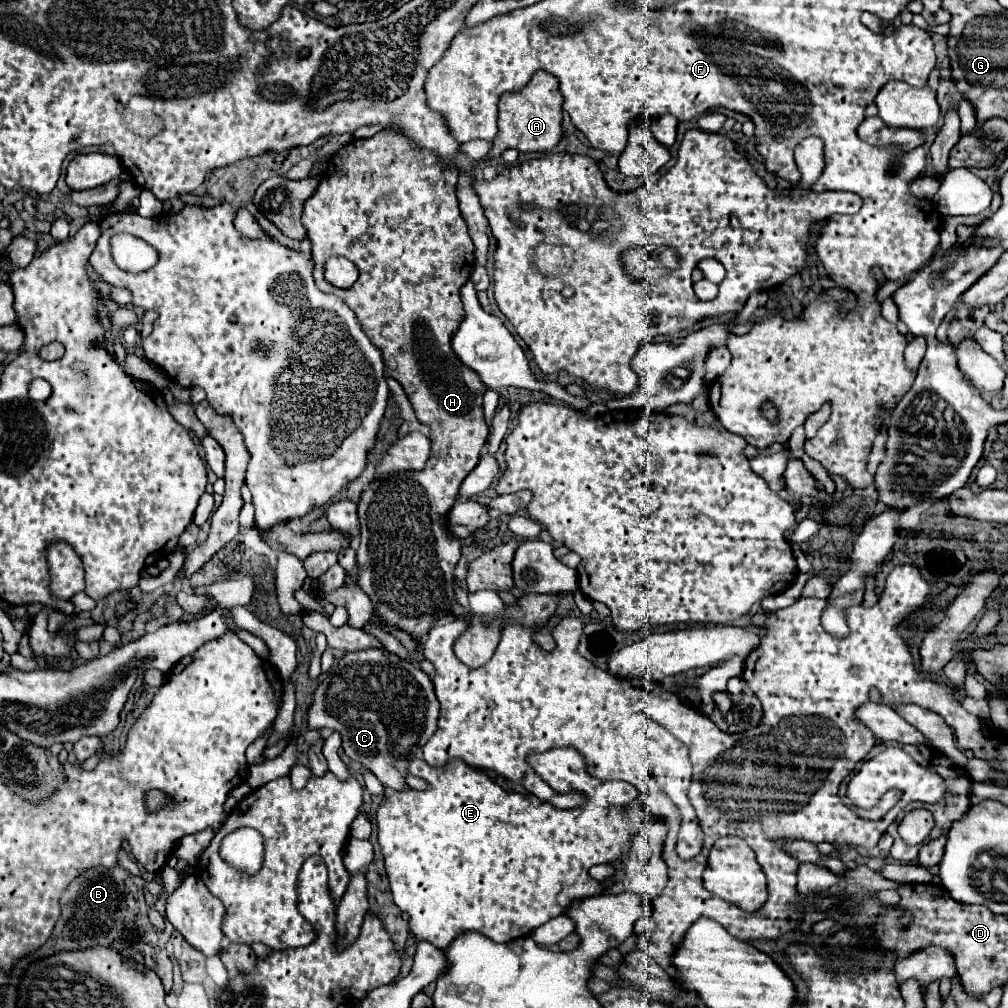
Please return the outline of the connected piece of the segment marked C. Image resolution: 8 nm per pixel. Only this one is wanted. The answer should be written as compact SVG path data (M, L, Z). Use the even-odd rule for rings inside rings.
M364 649L346 653L334 673L320 679L308 711L308 727L338 731L350 759L370 769L386 789L402 791L408 787L404 775L410 755L434 735L438 713L434 685L420 667L384 649Z

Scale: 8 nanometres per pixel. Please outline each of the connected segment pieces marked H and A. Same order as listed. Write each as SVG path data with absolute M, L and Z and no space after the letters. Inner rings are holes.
M384 129L380 133L376 133L370 139L352 139L348 145L340 147L328 161L328 169L320 179L320 185L316 187L316 191L312 193L312 197L304 203L304 213L302 213L302 225L308 231L308 239L312 241L312 259L314 259L314 281L316 287L324 293L334 293L338 295L358 317L358 321L362 323L364 333L368 335L368 339L382 351L384 357L384 365L386 365L386 375L390 375L392 379L396 379L410 403L412 409L418 417L418 421L422 425L426 425L430 429L430 461L426 461L426 467L422 471L402 471L402 473L392 473L392 475L380 475L376 477L370 487L360 495L358 501L358 525L360 525L360 545L356 549L356 563L358 563L358 585L362 587L364 593L370 595L374 607L376 607L376 615L392 627L404 629L410 635L414 635L418 641L422 639L422 635L430 629L432 621L438 615L446 615L446 611L456 603L454 599L454 577L452 571L460 559L460 541L452 539L452 535L446 531L446 513L452 509L452 505L456 503L458 497L458 489L460 483L464 481L464 477L478 465L480 461L480 451L488 439L490 427L484 421L484 407L482 407L482 395L486 391L484 383L480 381L480 377L464 367L464 363L460 363L460 359L454 355L452 351L452 335L458 331L462 319L464 319L464 309L462 309L462 301L460 301L460 287L470 279L470 273L474 271L474 245L472 239L468 235L466 229L466 221L460 215L458 209L458 199L456 199L456 181L458 181L458 171L454 167L446 167L440 157L434 151L416 147L404 133L394 131L394 129ZM330 255L342 255L348 257L360 271L358 281L350 287L350 289L336 289L334 285L330 285L322 271L324 271L324 261Z
M546 71L534 73L524 89L504 93L498 101L498 135L486 159L496 159L510 147L522 153L550 151L556 147L562 139L562 101L564 97L560 95L558 79Z

